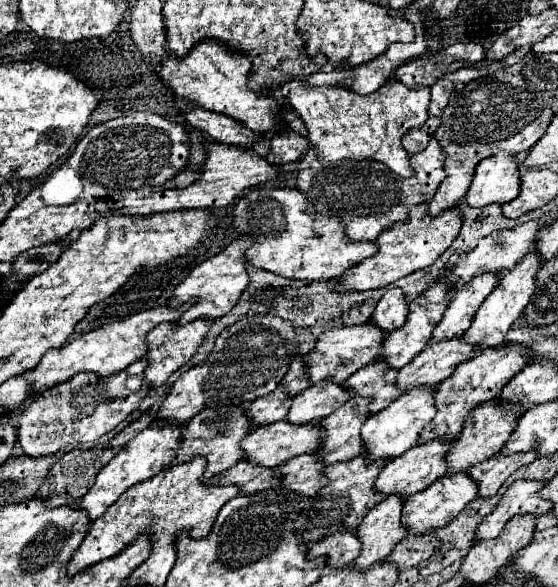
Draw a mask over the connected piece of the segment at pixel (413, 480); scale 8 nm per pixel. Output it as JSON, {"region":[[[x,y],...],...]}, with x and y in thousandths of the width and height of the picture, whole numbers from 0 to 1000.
{"region":[[[787,748],[769,751],[762,758],[737,761],[733,768],[726,768],[722,775],[701,782],[686,796],[686,802],[679,806],[679,813],[676,813],[672,826],[668,826],[668,836],[679,840],[679,843],[715,843],[719,850],[726,850],[733,843],[744,843],[751,836],[762,836],[762,830],[769,830],[780,816],[797,809],[797,802],[801,802],[797,775],[801,775],[805,761],[808,761],[808,755],[794,755]]]}

